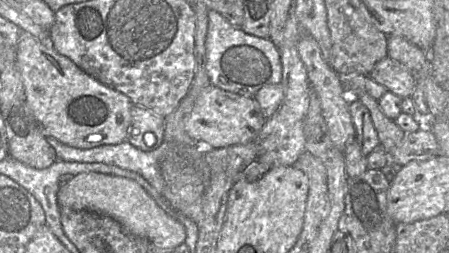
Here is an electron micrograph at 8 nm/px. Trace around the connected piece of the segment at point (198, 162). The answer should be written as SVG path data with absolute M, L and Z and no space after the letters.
M286 42L278 48L282 64L282 79L280 85L283 88L284 98L278 110L267 119L259 135L252 141L243 145L230 145L221 148L202 148L198 144L181 144L177 142L163 141L156 149L150 151L141 150L127 140L116 145L102 145L90 149L78 149L59 142L57 139L45 136L48 144L54 149L57 159L64 162L80 163L106 163L134 171L143 176L161 195L170 208L199 223L205 220L203 198L209 186L212 172L226 172L236 182L243 180L256 180L274 166L292 166L299 156L305 151L304 120L310 101L310 83L306 67L301 61L297 42Z

